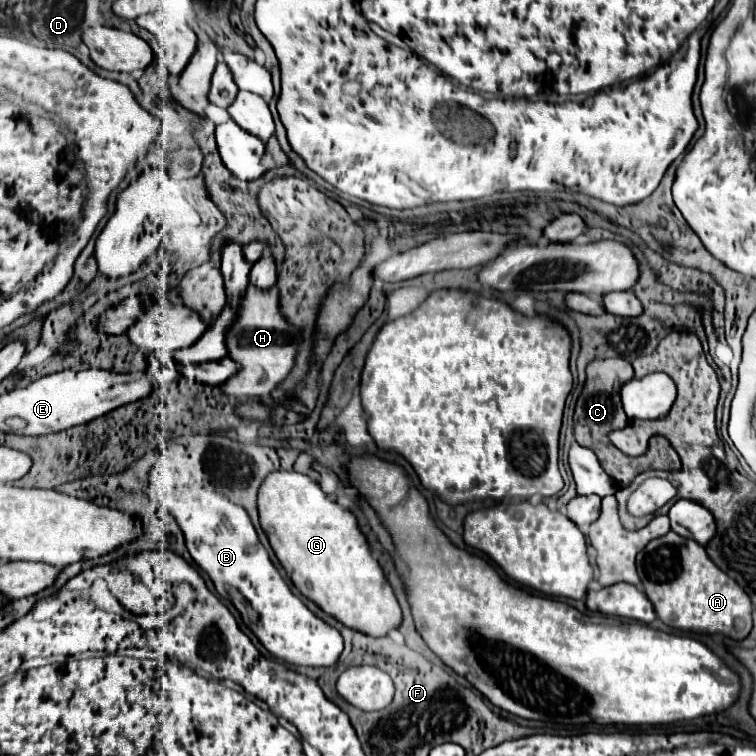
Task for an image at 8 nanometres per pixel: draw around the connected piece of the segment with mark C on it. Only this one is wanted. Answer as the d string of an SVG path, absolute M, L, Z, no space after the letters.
M608 358L608 360L594 360L588 364L586 368L586 384L582 388L582 394L576 402L576 412L574 412L574 436L576 442L590 448L602 468L608 472L608 476L612 480L616 480L616 484L620 488L628 486L640 472L646 470L678 470L680 468L680 458L678 454L672 450L670 442L664 438L664 450L658 450L658 454L644 454L638 458L626 456L622 454L608 438L608 434L612 430L624 428L628 422L628 416L622 410L622 402L620 402L620 388L630 382L634 378L634 370L630 362L624 362L622 358Z

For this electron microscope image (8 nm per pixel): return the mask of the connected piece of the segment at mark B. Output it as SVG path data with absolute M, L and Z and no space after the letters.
M152 468L148 488L152 500L156 498L178 520L194 562L210 576L218 594L236 606L244 624L270 654L296 666L334 666L338 662L342 652L340 632L316 618L290 592L242 506L228 502L216 490L178 484L176 474L168 468Z

